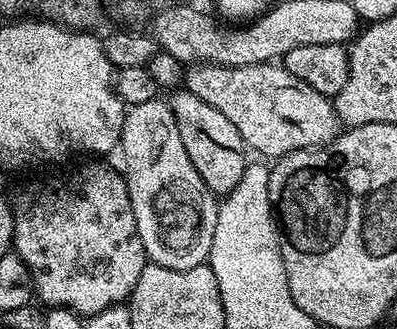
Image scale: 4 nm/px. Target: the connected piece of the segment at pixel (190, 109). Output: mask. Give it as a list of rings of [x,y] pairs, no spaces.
[[[177,88],[170,94],[169,104],[173,111],[173,119],[177,119],[177,131],[181,131],[181,143],[185,143],[185,152],[193,159],[193,167],[197,167],[197,175],[205,179],[205,187],[216,195],[231,193],[245,167],[249,164],[249,153],[243,144],[241,135],[217,107],[209,107],[205,99],[197,99],[197,95],[188,89]]]

